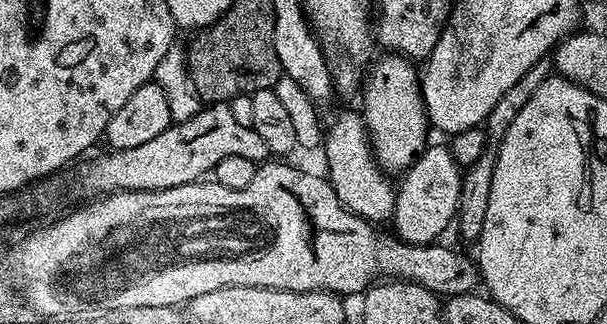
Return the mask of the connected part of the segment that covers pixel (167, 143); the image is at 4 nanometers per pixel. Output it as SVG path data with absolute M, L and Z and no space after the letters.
M220 102L200 107L193 118L172 122L157 138L133 150L107 150L104 156L92 155L78 165L79 188L87 198L98 198L113 192L160 192L173 186L185 186L214 173L221 158L240 156L256 162L268 159L269 153L261 134L255 128L240 126L233 118L230 103Z

